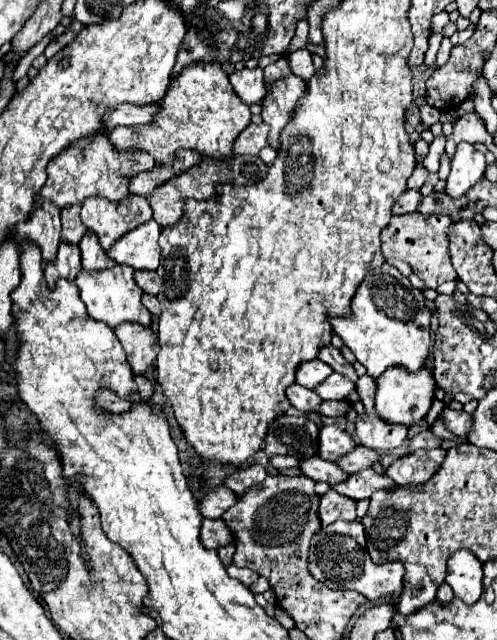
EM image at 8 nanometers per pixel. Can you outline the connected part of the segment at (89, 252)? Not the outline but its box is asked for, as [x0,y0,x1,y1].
[78,231,116,271]

